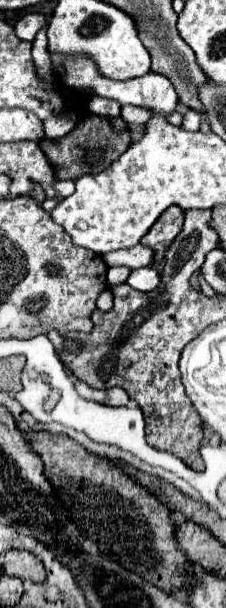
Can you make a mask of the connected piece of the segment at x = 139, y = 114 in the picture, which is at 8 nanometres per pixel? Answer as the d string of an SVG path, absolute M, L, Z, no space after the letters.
M125 105L121 109L121 117L123 121L129 121L129 123L141 124L146 123L151 117L151 111L142 107L131 107L131 105Z

